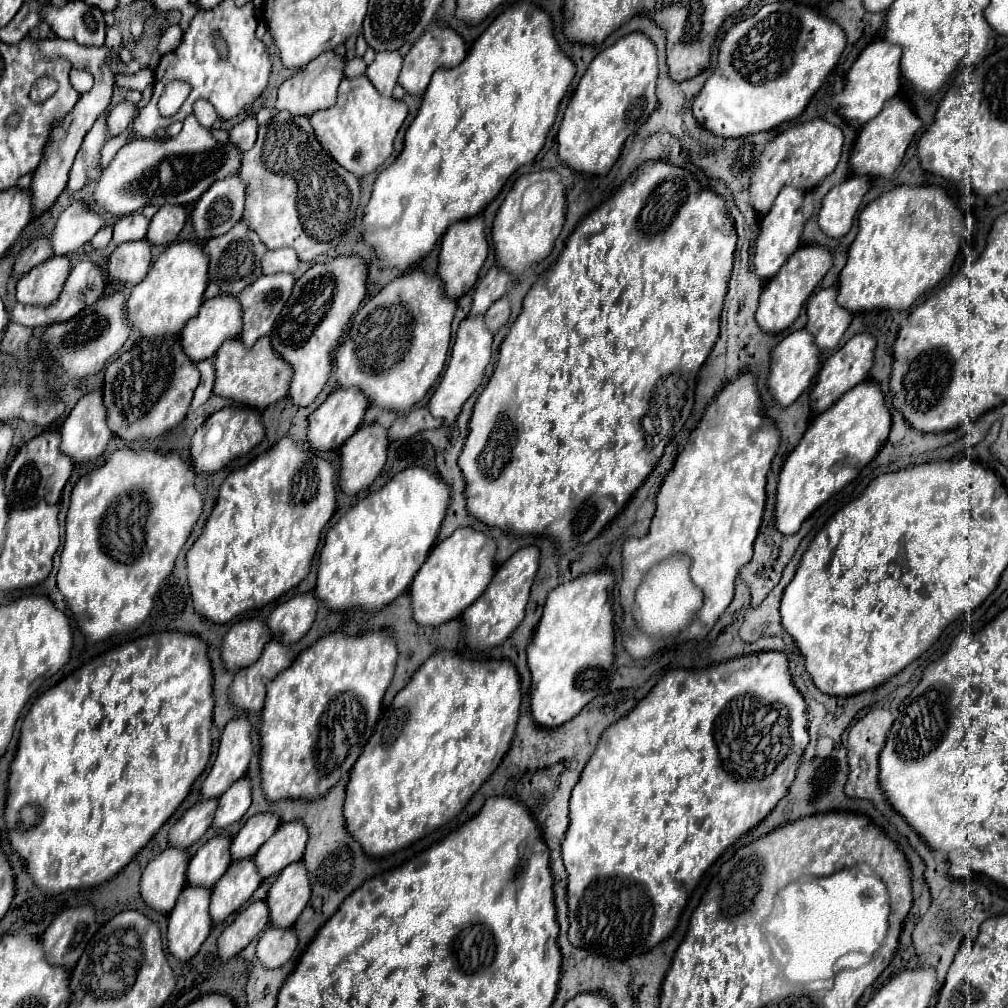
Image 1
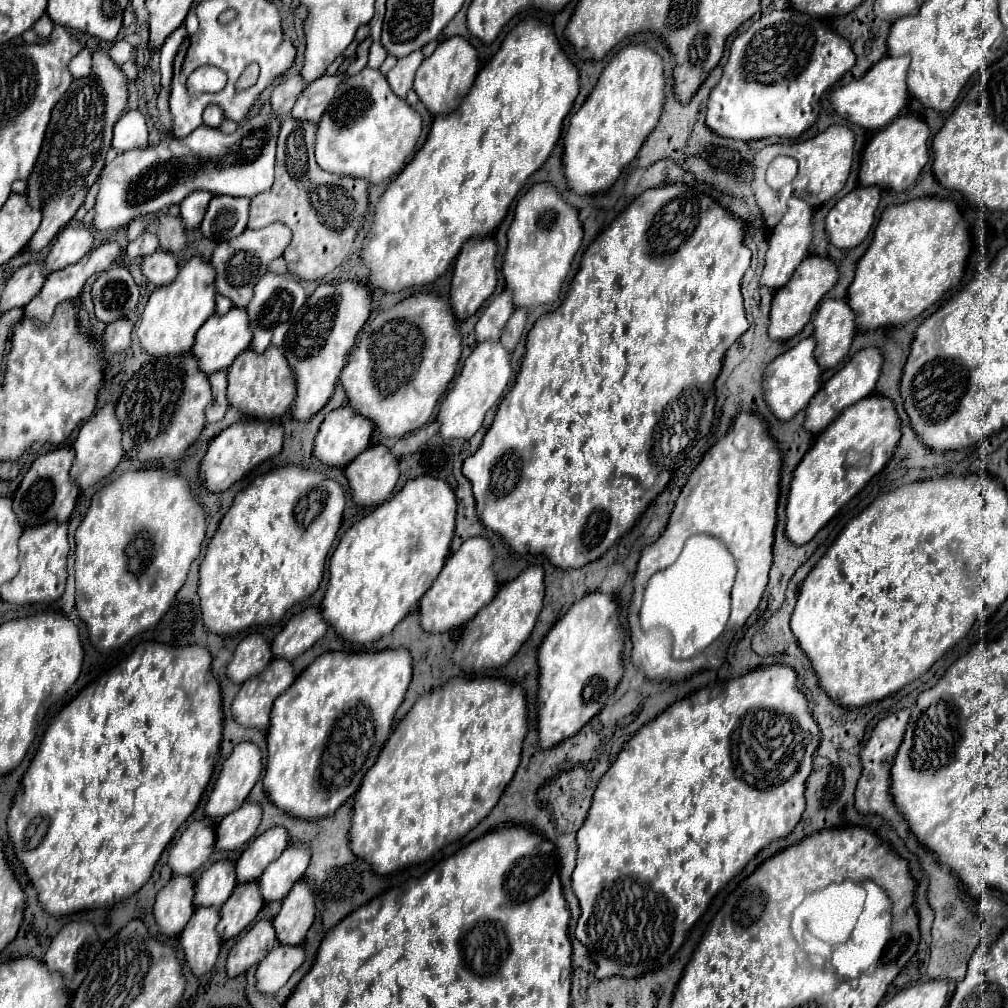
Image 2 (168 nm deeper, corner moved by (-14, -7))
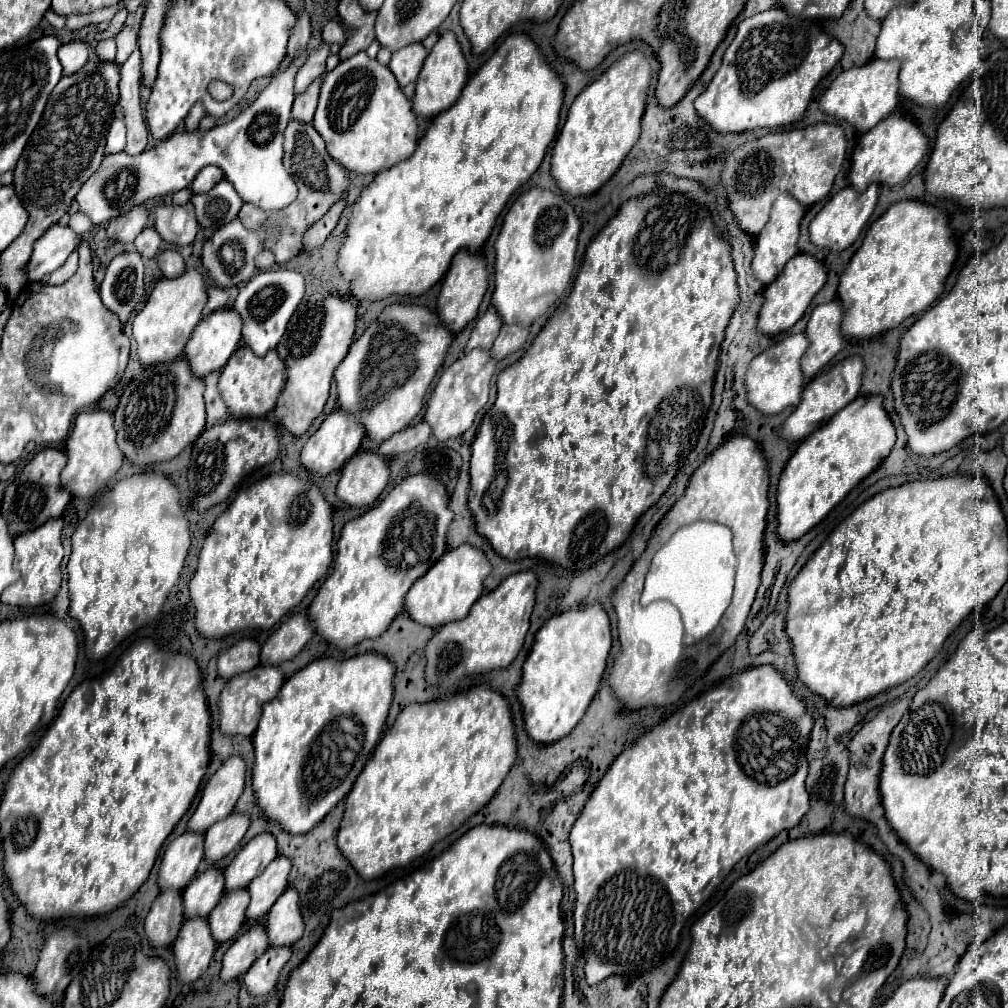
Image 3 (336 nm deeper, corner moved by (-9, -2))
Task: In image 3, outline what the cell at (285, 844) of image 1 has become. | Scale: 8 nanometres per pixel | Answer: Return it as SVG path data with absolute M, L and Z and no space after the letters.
M276 857L262 873L252 879L252 883L248 885L250 903L246 907L246 921L258 921L270 911L276 899L288 889L290 869L290 859Z

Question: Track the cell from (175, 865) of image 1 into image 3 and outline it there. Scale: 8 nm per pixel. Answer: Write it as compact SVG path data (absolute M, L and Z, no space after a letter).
M162 891L158 899L152 903L152 909L144 923L150 945L152 947L170 945L176 939L182 927L182 921L184 921L184 915L182 915L180 891Z

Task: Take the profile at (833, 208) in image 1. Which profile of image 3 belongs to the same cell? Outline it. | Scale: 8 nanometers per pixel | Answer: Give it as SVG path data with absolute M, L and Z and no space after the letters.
M872 183L866 191L858 193L854 191L852 187L846 187L846 189L840 189L824 207L822 211L812 219L810 223L810 241L816 245L816 247L824 247L824 249L830 249L830 251L844 251L846 247L850 247L858 235L862 233L864 225L868 223L874 207L876 207L876 201L878 201L878 185Z

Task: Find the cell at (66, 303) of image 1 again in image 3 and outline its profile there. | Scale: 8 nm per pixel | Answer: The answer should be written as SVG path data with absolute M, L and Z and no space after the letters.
M126 251L126 253L120 253L116 255L108 269L106 269L106 275L104 275L104 281L100 285L100 295L102 295L102 301L104 305L114 311L122 323L128 321L132 309L142 301L144 297L144 259L136 253L136 251Z

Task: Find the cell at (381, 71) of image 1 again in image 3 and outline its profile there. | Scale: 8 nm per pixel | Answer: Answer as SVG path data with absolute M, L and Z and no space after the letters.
M410 43L410 45L398 49L392 55L392 61L390 61L388 67L396 75L396 81L402 87L408 85L408 83L412 83L412 81L416 81L426 55L428 55L428 51L424 49L422 43Z

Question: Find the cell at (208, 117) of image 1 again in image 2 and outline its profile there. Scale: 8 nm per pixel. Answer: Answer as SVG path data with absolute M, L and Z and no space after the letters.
M211 104L211 106L205 108L205 112L203 112L203 124L205 124L205 126L219 128L219 124L221 124L223 120L225 120L225 116L223 116L223 110L221 110L219 106Z

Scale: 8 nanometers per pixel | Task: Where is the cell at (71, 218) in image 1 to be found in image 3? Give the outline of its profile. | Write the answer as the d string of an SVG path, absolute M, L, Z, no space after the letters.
M52 225L36 243L34 243L34 251L32 257L28 261L28 279L30 281L40 281L44 275L56 271L60 265L64 265L64 261L68 259L68 255L76 249L76 233L68 227L68 225Z

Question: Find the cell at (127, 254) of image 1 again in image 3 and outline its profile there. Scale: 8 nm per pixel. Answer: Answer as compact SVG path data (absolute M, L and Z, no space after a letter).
M174 249L164 251L164 253L158 257L158 263L160 263L160 269L162 269L164 277L168 277L168 279L180 277L180 275L186 271L186 265L184 265L182 255L180 255L178 251L174 251Z

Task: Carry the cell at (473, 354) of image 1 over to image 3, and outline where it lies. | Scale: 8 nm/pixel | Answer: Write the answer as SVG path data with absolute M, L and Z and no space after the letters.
M474 349L468 355L462 355L440 375L438 383L432 389L432 395L426 403L424 421L432 427L432 435L438 441L446 441L450 437L460 437L474 423L476 413L486 405L490 393L490 379L496 371L496 359L488 351Z

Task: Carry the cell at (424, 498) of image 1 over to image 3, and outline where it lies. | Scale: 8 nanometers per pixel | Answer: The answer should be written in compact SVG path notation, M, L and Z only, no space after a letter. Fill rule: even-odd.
M430 475L402 479L376 507L348 521L338 539L332 573L320 585L308 619L330 645L346 649L364 639L378 639L404 607L404 595L446 551L446 529L452 521L444 485ZM414 553L414 559L408 559Z

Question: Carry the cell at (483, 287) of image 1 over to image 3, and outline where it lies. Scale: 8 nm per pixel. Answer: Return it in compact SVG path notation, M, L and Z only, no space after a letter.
M490 307L490 309L484 313L484 317L480 317L480 319L476 321L464 353L468 353L470 349L486 349L486 351L490 351L494 339L498 337L500 327L502 327L502 321L498 319L498 313Z

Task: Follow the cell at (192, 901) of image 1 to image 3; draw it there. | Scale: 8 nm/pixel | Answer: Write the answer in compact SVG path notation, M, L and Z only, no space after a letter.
M186 919L174 945L176 977L180 983L194 983L204 975L216 951L206 919Z

